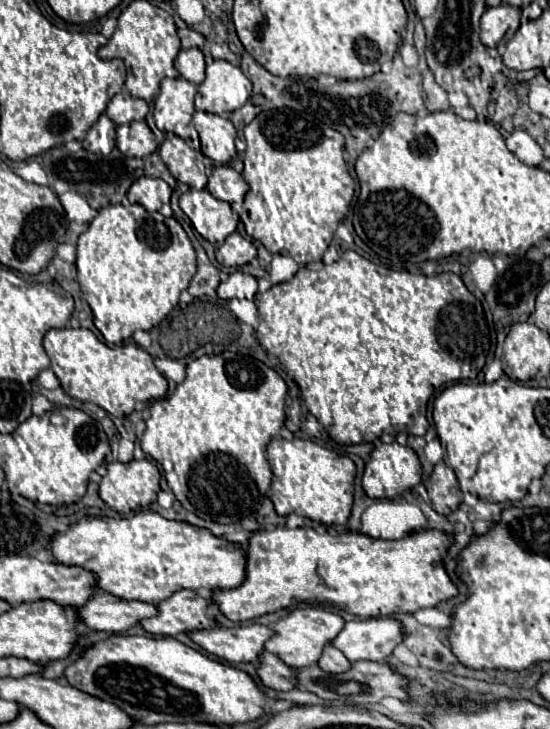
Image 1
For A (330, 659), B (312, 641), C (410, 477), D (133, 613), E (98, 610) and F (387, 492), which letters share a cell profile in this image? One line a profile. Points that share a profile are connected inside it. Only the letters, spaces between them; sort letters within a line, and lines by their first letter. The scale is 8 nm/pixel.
A
B
C F
D E

